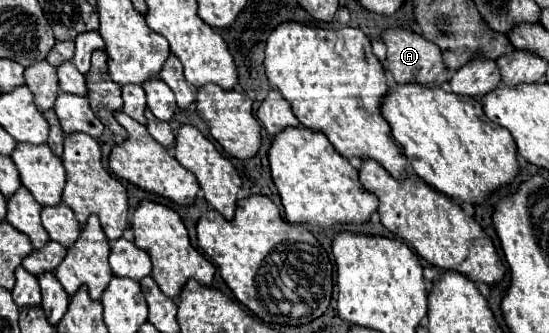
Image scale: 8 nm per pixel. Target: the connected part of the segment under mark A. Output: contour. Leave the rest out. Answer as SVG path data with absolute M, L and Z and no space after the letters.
M387 29L383 33L383 41L387 45L387 69L393 73L393 79L401 85L405 83L421 83L425 87L433 85L433 79L437 77L439 83L449 81L447 67L441 59L441 51L427 39L423 39L417 33L405 31L405 29Z

